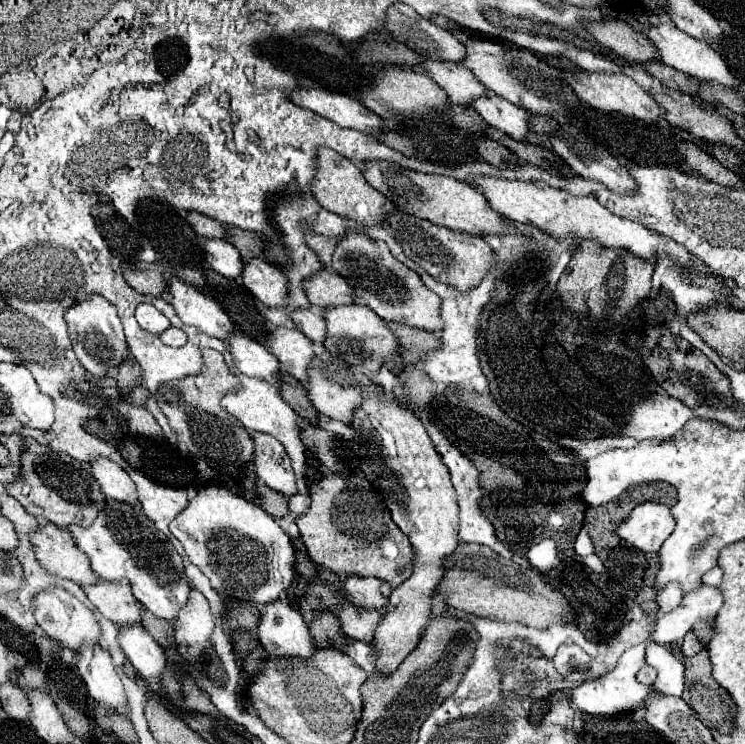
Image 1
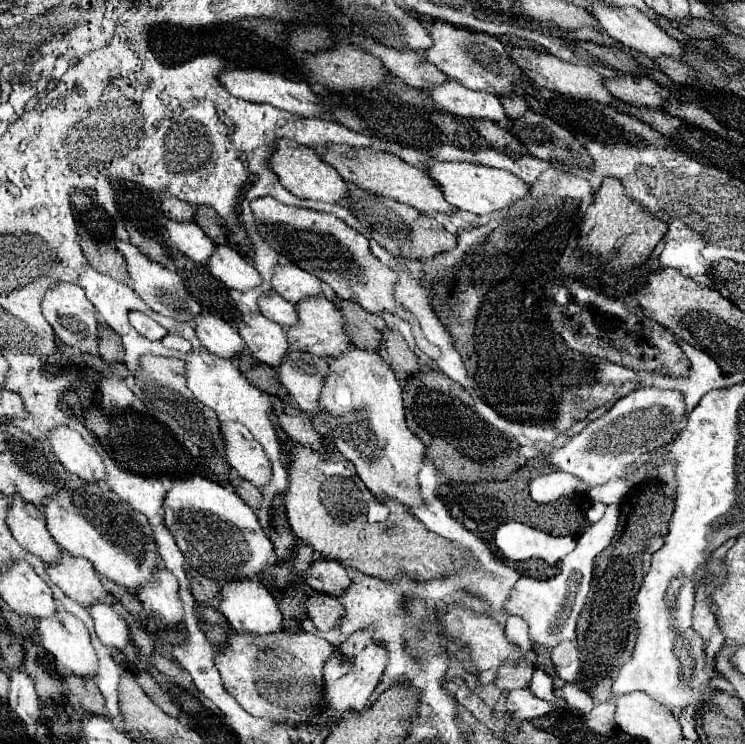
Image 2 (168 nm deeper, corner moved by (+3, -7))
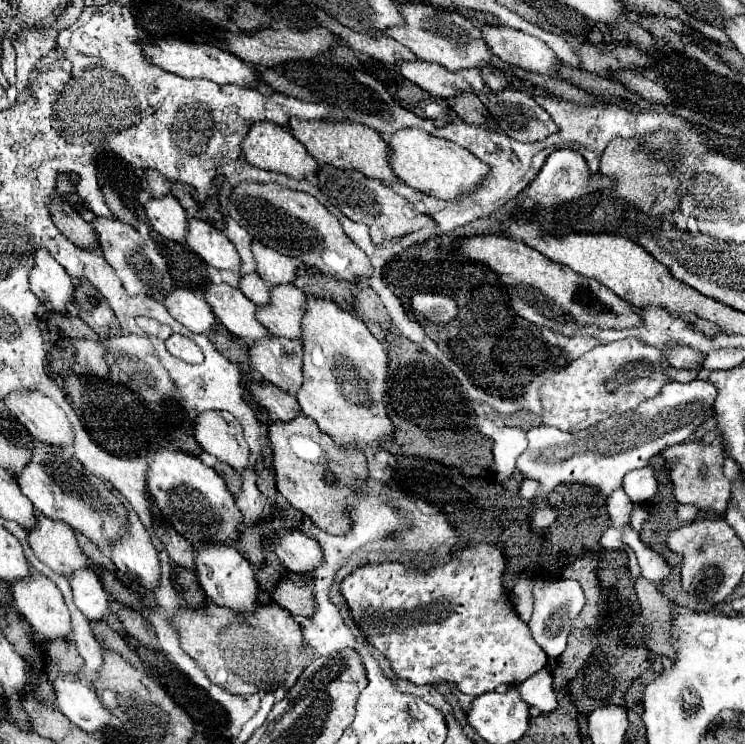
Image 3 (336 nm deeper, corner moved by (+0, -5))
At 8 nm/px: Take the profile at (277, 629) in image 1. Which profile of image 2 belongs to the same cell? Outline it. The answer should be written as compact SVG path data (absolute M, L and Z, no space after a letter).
M239 578L239 580L227 580L217 596L217 610L227 618L233 630L245 632L245 634L271 634L283 630L283 616L279 612L279 606L273 598L273 594L259 582L251 578Z

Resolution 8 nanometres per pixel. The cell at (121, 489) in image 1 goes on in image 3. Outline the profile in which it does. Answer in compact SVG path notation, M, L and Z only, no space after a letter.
M14 392L4 400L28 432L50 446L74 446L74 428L64 410L40 392Z

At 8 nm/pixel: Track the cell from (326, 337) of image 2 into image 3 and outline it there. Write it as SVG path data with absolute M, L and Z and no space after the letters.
M292 284L272 288L272 304L258 306L258 320L270 330L272 336L300 340L302 314L306 310L306 294Z

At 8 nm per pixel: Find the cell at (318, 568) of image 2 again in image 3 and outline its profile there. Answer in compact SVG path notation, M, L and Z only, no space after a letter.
M286 530L278 534L276 556L294 574L312 574L316 566L322 566L324 554L316 540L308 538L302 530Z

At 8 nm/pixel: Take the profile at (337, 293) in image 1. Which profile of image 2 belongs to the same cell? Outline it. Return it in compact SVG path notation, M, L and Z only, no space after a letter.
M277 264L273 268L273 290L279 292L285 300L293 302L301 300L303 296L321 296L323 282L309 272L297 268L295 264Z

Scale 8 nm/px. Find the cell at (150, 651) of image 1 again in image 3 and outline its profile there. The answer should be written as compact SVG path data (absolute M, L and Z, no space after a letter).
M78 570L70 580L72 592L74 592L74 604L80 608L80 612L92 620L100 622L110 616L110 600L108 592L104 590L102 582L92 570Z

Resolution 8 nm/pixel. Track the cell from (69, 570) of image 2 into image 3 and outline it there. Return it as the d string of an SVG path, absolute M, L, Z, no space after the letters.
M38 514L38 526L28 532L30 546L40 562L50 566L60 576L70 578L74 570L94 570L94 564L82 554L74 530L62 522Z

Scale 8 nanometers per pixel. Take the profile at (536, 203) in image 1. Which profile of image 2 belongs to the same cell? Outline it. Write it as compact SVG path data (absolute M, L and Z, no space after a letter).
M429 160L427 162L429 178L441 188L445 200L459 210L467 210L473 214L489 214L495 212L523 196L529 194L529 186L523 184L515 174L497 170L491 166L481 166L473 162L445 162L445 160Z

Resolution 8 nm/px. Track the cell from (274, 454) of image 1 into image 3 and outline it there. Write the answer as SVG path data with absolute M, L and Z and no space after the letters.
M230 412L198 414L196 440L208 454L230 464L234 470L246 470L250 450L242 434L242 424Z

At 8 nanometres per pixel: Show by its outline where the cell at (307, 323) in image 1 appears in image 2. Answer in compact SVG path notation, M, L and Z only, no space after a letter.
M267 292L263 296L259 296L257 300L257 306L259 306L259 312L263 312L267 318L275 320L277 324L281 326L291 326L295 324L295 310L293 310L293 304L283 300L279 294L275 292Z

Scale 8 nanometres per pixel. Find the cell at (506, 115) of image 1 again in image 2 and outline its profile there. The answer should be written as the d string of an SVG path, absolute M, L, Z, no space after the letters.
M457 80L433 84L429 86L429 94L437 106L463 118L487 118L493 122L501 122L505 118L505 110L495 94L469 90Z

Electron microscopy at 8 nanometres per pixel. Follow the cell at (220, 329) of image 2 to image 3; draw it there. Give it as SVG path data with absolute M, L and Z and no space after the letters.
M178 288L164 298L164 306L180 324L196 334L210 334L218 328L218 318L214 318L210 304L200 292Z

